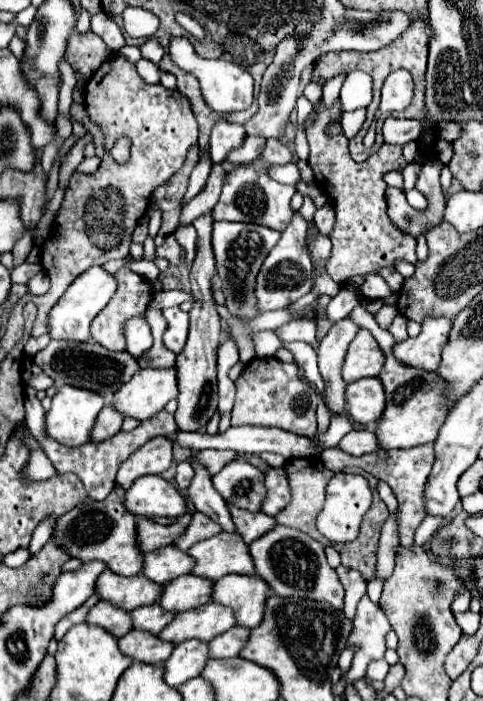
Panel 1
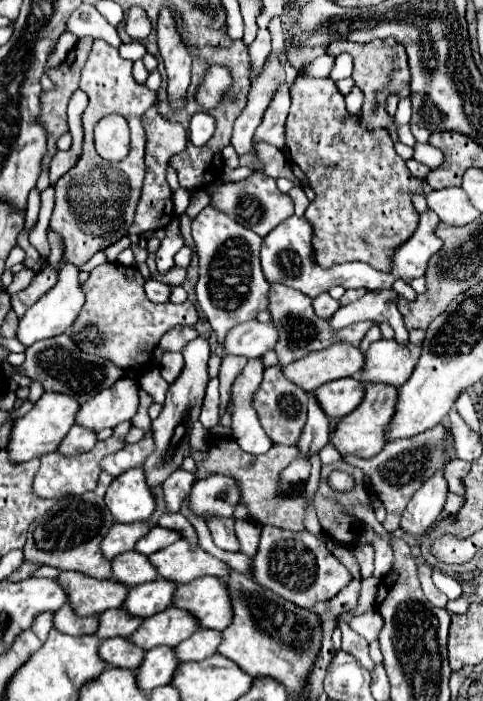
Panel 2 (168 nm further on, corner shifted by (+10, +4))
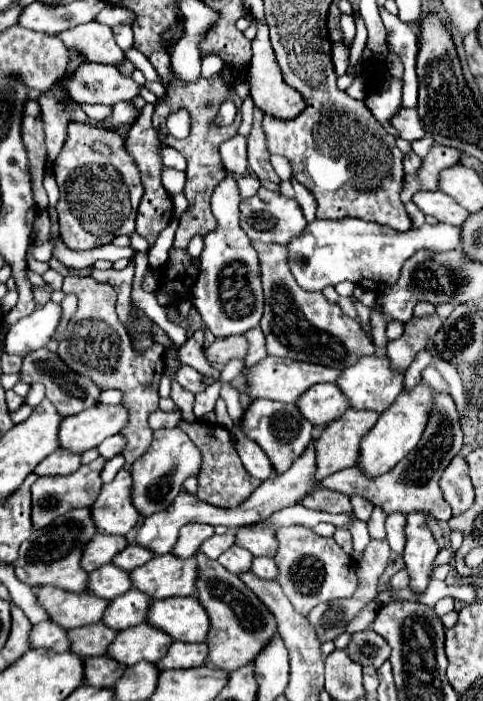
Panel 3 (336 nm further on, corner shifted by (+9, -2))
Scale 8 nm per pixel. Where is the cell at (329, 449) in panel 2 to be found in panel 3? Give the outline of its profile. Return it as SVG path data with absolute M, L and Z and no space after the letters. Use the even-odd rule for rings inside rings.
M323 489L313 491L313 495L305 497L301 503L307 509L317 509L317 511L325 511L325 513L347 513L347 511L351 511L351 503L349 503L347 495L323 491Z

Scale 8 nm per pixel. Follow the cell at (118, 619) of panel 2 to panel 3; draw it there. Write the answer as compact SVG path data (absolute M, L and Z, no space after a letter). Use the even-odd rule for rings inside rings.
M103 623L85 625L69 631L69 651L79 657L99 657L105 655L105 647L115 639L117 631L105 627Z

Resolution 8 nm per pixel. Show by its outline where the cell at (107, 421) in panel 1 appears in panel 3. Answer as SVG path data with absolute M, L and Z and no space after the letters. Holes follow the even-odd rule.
M57 449L47 459L43 459L35 467L33 473L37 473L39 477L43 477L43 475L71 475L79 469L79 465L81 465L81 455L73 455L71 451Z

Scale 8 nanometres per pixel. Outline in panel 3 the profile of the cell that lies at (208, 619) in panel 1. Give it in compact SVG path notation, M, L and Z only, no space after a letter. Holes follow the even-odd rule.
M141 623L117 633L107 655L125 667L135 665L137 661L155 663L165 655L169 643L171 639L167 635L161 635L161 631L153 631L153 627L145 627L145 623Z

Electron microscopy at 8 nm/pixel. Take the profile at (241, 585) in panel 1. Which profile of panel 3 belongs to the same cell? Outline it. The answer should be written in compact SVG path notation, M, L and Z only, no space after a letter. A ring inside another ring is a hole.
M173 597L151 603L147 623L167 633L173 641L185 643L201 643L209 633L209 617L195 597Z

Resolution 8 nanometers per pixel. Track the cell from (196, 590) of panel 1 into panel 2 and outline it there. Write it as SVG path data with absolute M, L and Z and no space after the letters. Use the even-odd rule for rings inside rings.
M162 577L150 581L150 583L132 587L126 597L124 609L128 609L128 613L136 613L140 617L156 615L174 603L176 589L178 589L176 583L162 579Z

